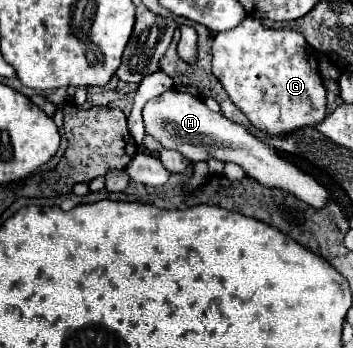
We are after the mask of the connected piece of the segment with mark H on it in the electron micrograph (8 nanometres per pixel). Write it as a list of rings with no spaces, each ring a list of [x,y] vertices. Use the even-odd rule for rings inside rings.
[[[168,90],[148,100],[142,110],[142,118],[144,118],[146,134],[158,140],[162,148],[178,150],[190,162],[200,162],[210,158],[218,158],[222,162],[234,162],[242,166],[244,172],[264,188],[284,190],[312,208],[324,208],[330,202],[330,194],[320,182],[316,182],[312,176],[302,172],[290,160],[282,158],[272,146],[246,132],[244,126],[230,122],[226,116],[208,110],[202,100],[198,100],[188,92]]]

